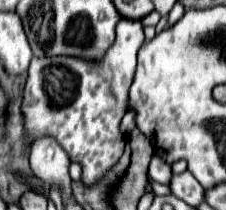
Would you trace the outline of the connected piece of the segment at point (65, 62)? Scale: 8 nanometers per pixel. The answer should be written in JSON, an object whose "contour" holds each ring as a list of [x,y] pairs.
{"contour":[[[120,19],[112,47],[98,61],[80,57],[34,57],[30,63],[20,109],[30,145],[42,135],[54,137],[70,161],[82,165],[82,183],[86,187],[98,183],[124,153],[126,135],[120,131],[120,121],[128,107],[128,89],[142,43],[142,23]]]}

